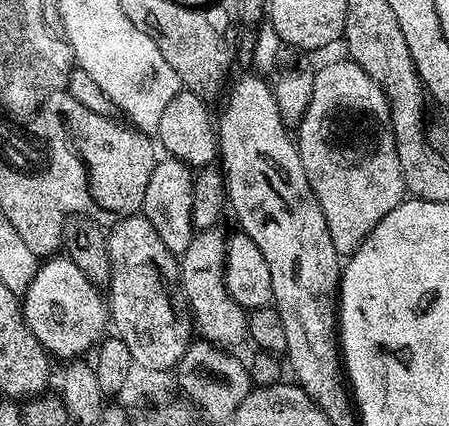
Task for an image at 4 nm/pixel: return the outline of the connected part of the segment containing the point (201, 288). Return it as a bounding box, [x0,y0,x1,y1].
[179,228,249,351]

